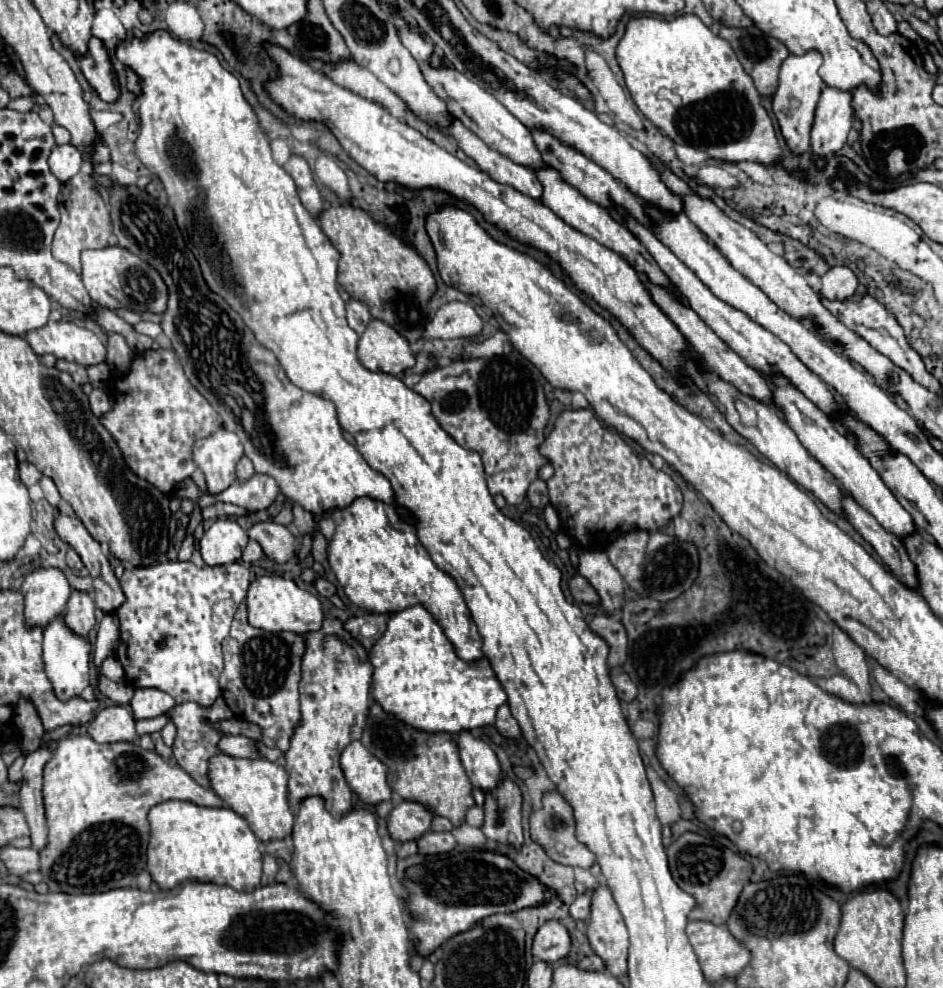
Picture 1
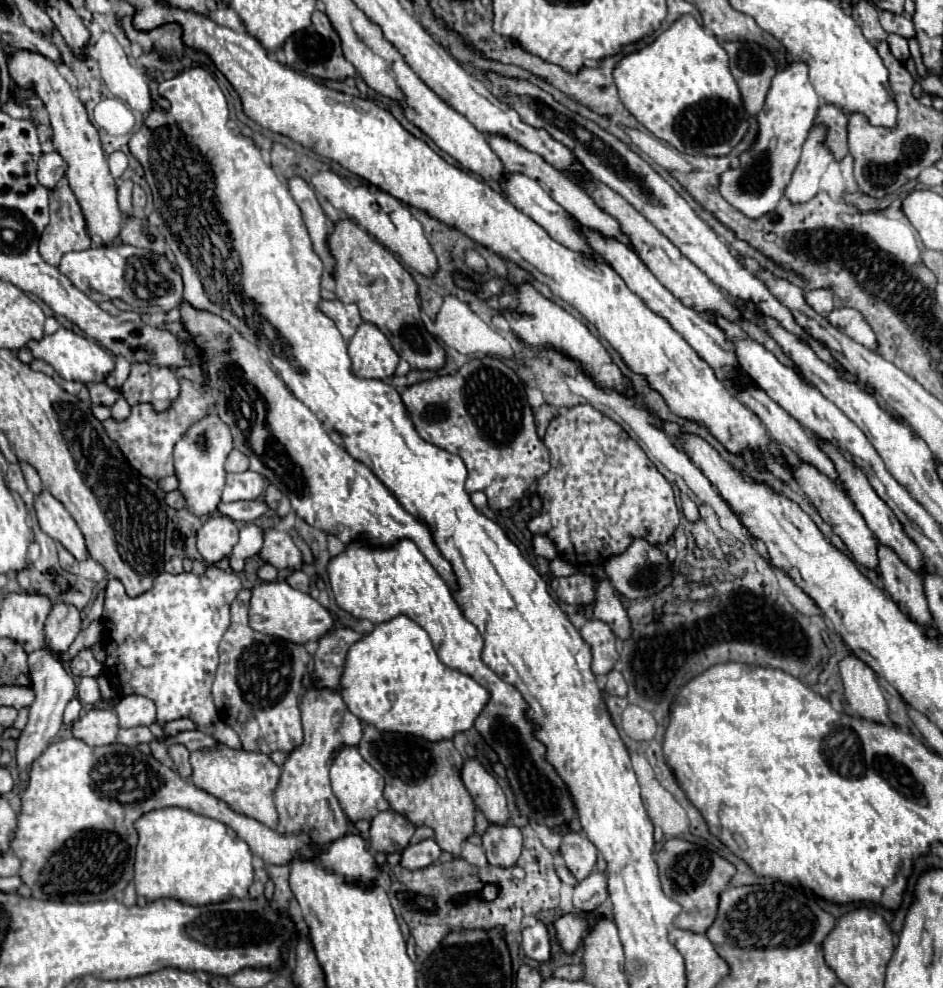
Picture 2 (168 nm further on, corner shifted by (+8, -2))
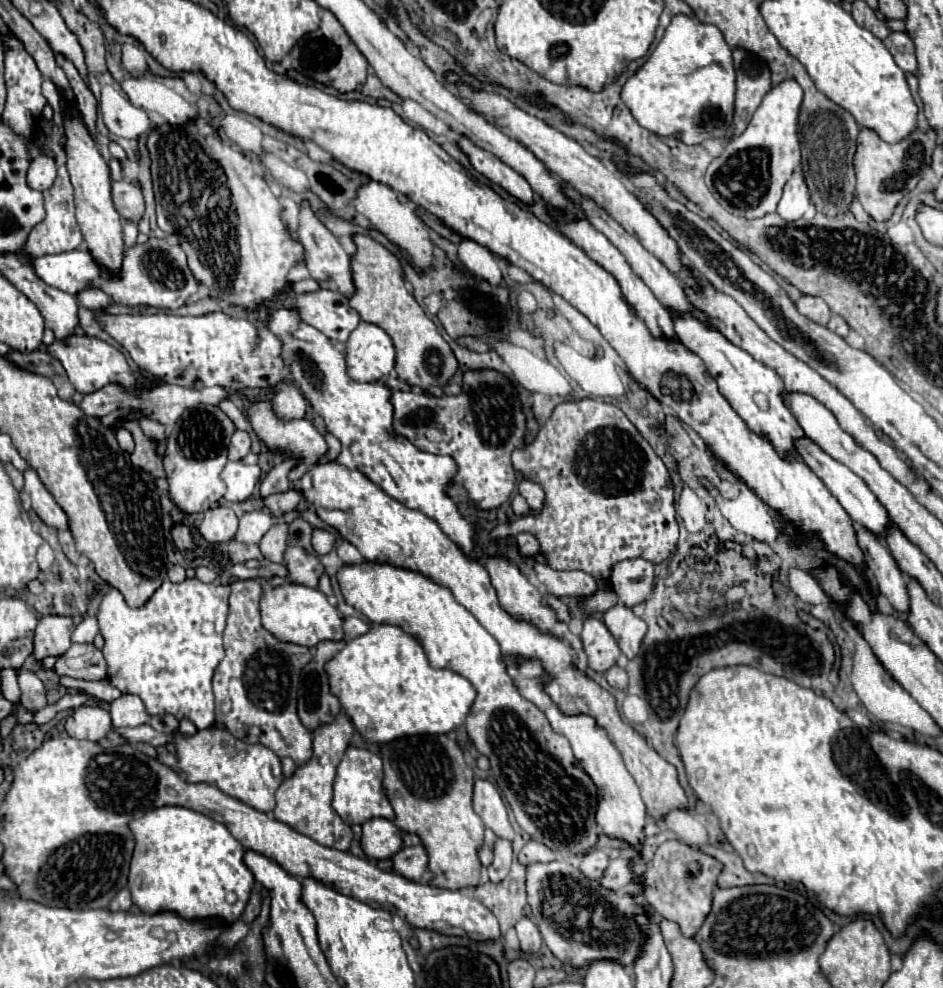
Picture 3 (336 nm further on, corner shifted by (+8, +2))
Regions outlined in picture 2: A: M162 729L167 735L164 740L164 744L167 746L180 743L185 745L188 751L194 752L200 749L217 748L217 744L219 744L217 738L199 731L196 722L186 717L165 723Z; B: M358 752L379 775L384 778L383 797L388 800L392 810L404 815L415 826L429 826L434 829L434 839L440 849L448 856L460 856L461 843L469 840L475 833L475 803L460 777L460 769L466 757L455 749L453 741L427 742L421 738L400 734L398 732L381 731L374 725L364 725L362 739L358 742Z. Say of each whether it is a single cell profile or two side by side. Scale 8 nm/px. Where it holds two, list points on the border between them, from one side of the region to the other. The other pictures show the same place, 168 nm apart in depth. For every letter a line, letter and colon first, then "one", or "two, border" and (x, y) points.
A: two, border (197, 730), (183, 730), (173, 736), (167, 736)
B: one

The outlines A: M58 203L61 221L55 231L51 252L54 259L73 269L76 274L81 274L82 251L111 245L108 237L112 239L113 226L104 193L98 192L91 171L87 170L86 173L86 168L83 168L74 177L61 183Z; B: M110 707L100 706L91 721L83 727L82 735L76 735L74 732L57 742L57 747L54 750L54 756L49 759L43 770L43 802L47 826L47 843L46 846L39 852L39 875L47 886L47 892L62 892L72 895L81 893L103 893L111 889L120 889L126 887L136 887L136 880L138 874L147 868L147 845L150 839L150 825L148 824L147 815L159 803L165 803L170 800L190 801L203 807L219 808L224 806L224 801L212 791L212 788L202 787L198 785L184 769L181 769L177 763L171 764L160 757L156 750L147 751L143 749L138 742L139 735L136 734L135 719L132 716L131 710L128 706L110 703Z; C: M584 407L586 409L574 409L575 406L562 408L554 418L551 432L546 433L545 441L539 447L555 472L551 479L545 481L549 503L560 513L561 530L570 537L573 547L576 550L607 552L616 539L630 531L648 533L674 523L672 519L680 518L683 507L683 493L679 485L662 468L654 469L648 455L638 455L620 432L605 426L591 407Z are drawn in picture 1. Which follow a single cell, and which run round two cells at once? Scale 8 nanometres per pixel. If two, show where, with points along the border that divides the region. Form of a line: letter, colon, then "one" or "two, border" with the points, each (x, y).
A: one
B: two, border (83, 732), (101, 743), (137, 741)
C: one

